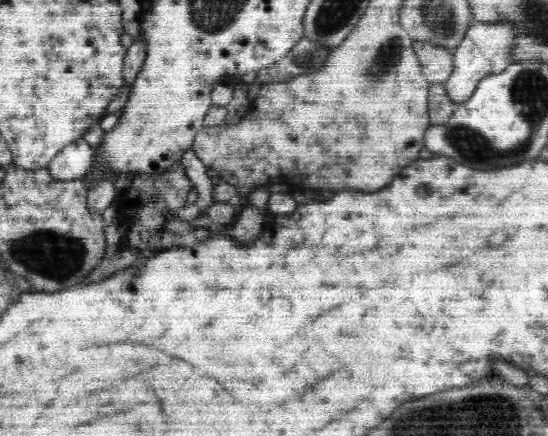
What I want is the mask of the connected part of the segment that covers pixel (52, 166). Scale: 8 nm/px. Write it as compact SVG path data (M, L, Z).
M80 137L63 147L49 162L47 169L52 178L62 181L76 179L86 174L91 158L94 158L94 149L87 140Z

